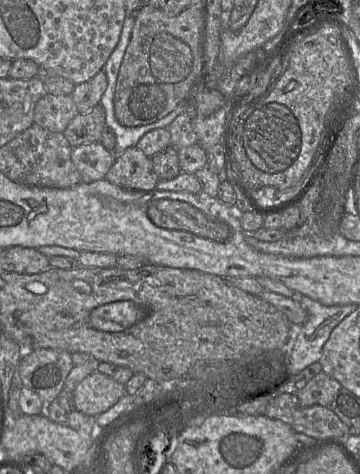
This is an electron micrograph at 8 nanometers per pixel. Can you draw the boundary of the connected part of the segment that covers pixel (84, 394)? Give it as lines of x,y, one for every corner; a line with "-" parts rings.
97,371
91,373
72,392
75,410
90,417
104,413
125,394
124,385

